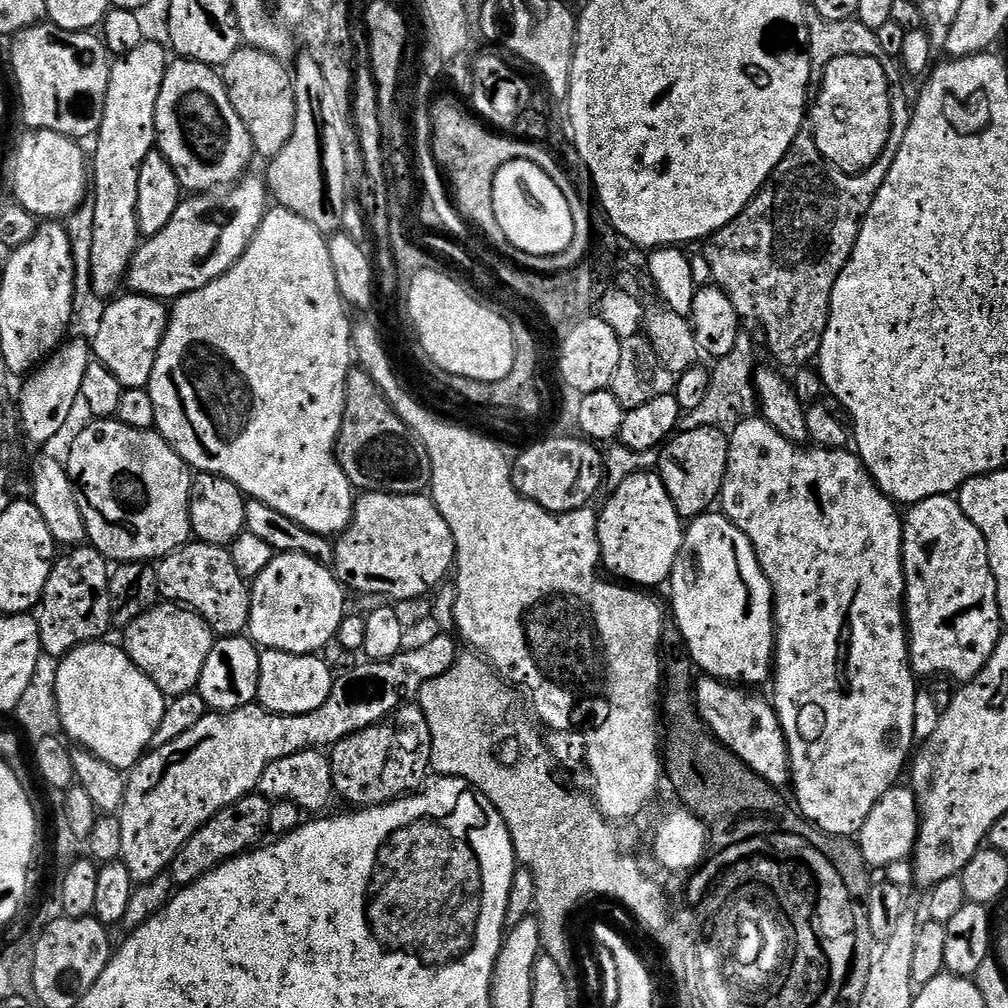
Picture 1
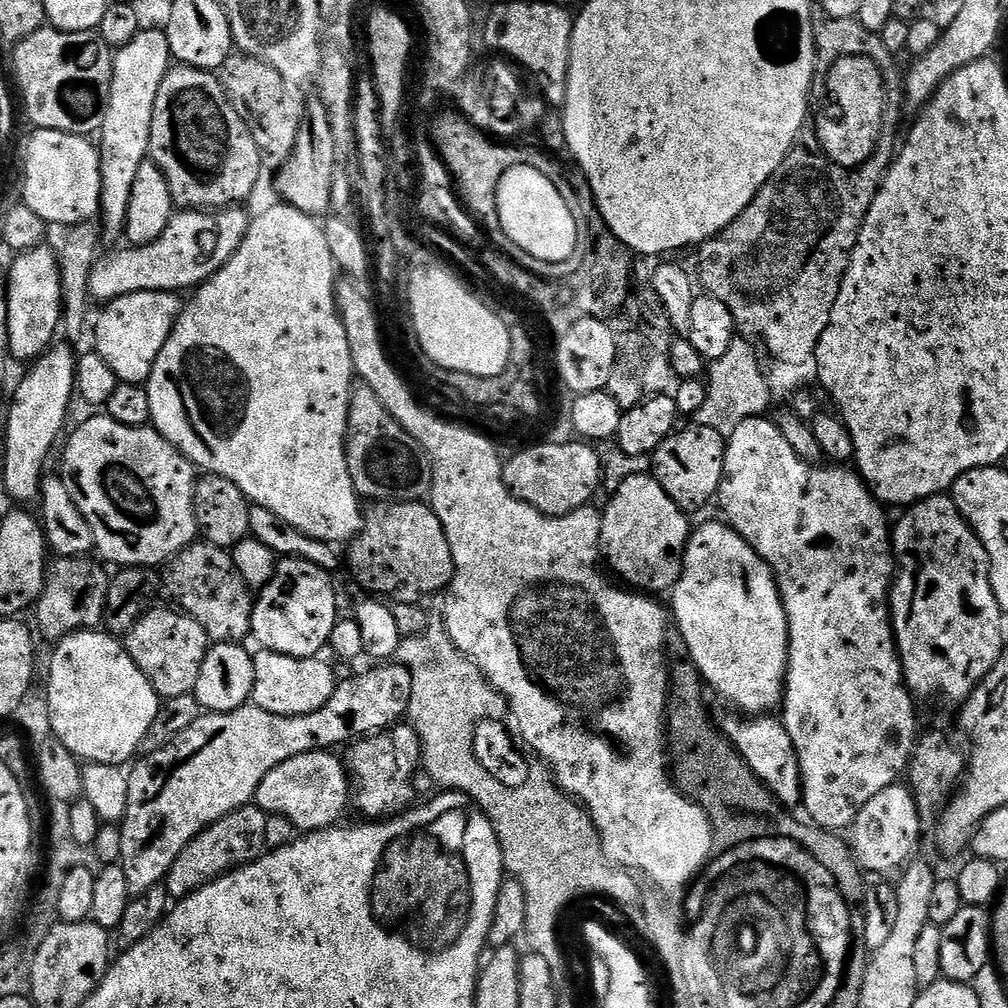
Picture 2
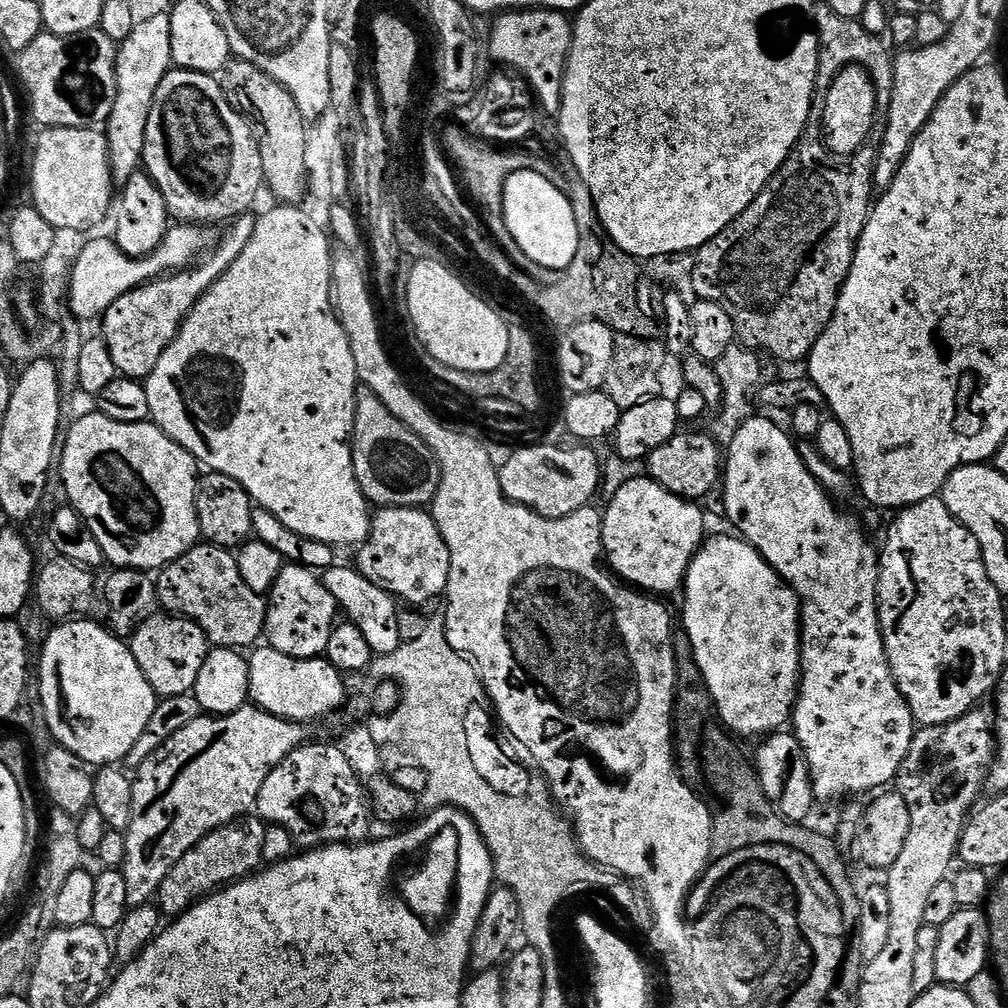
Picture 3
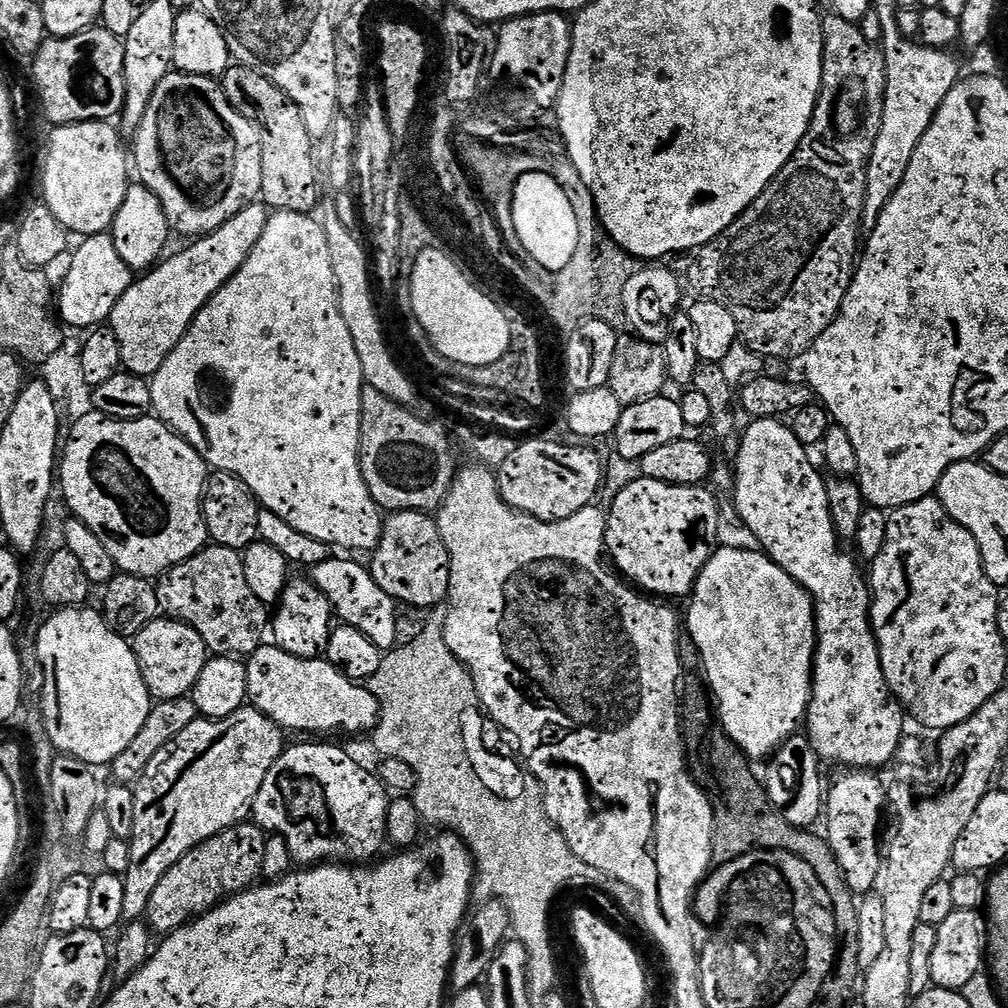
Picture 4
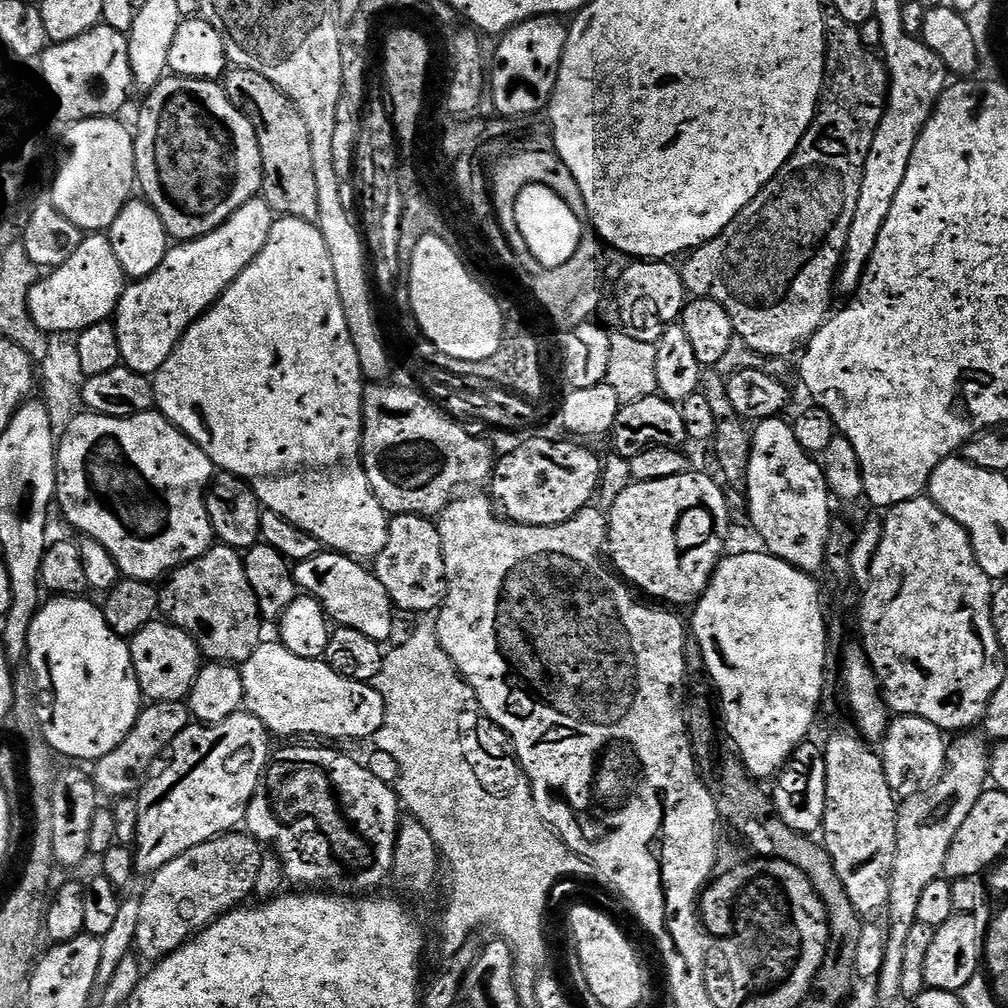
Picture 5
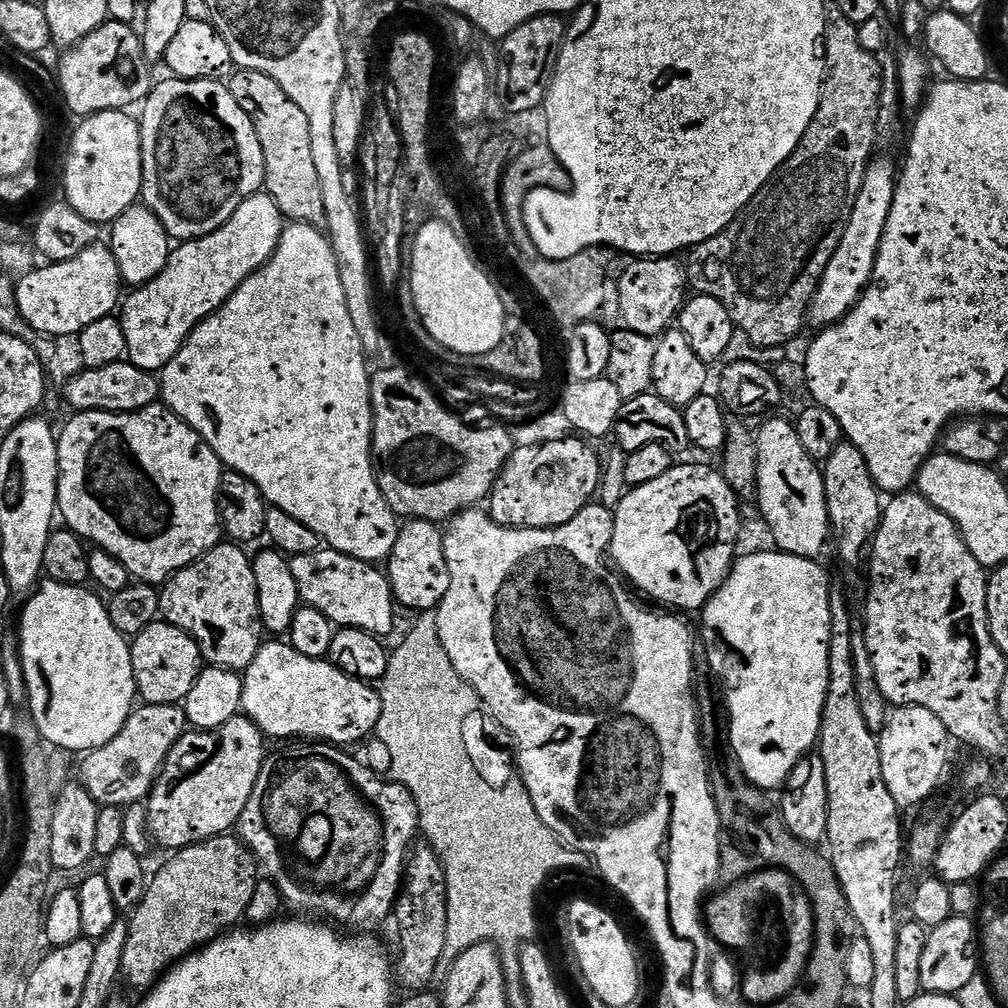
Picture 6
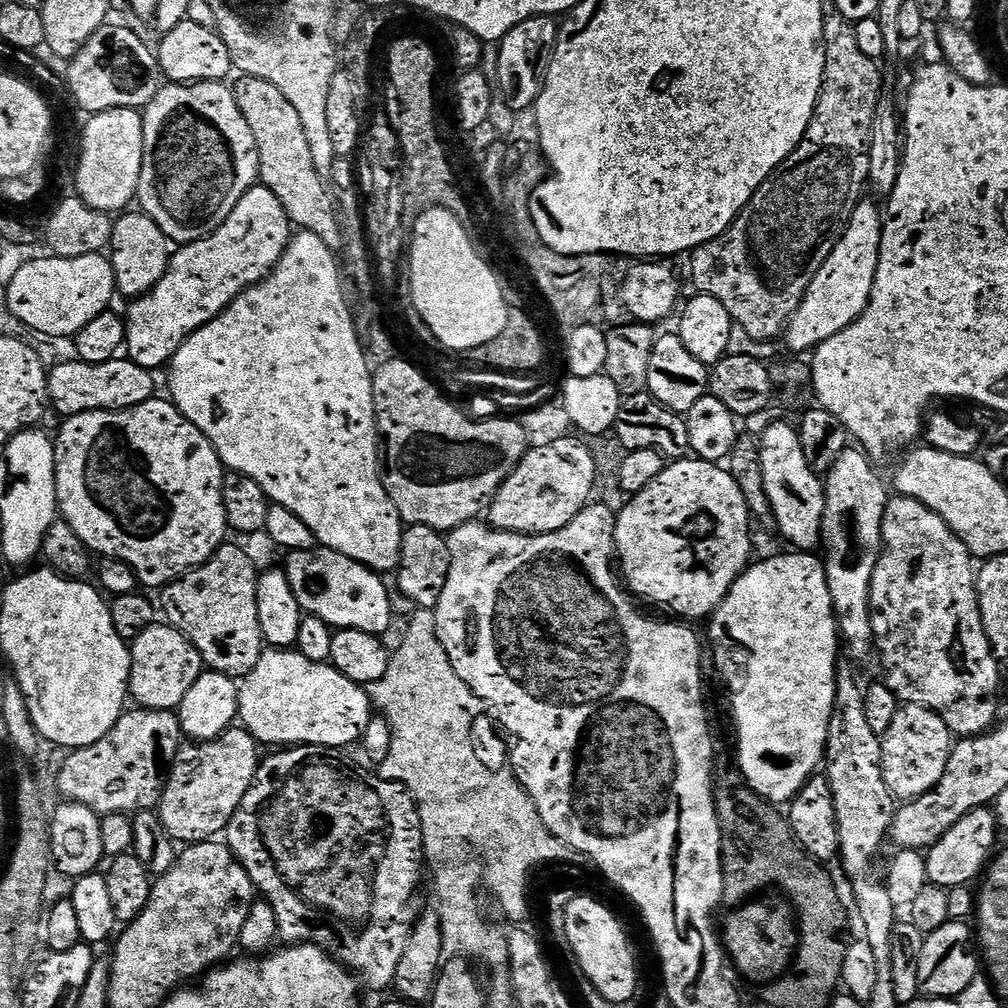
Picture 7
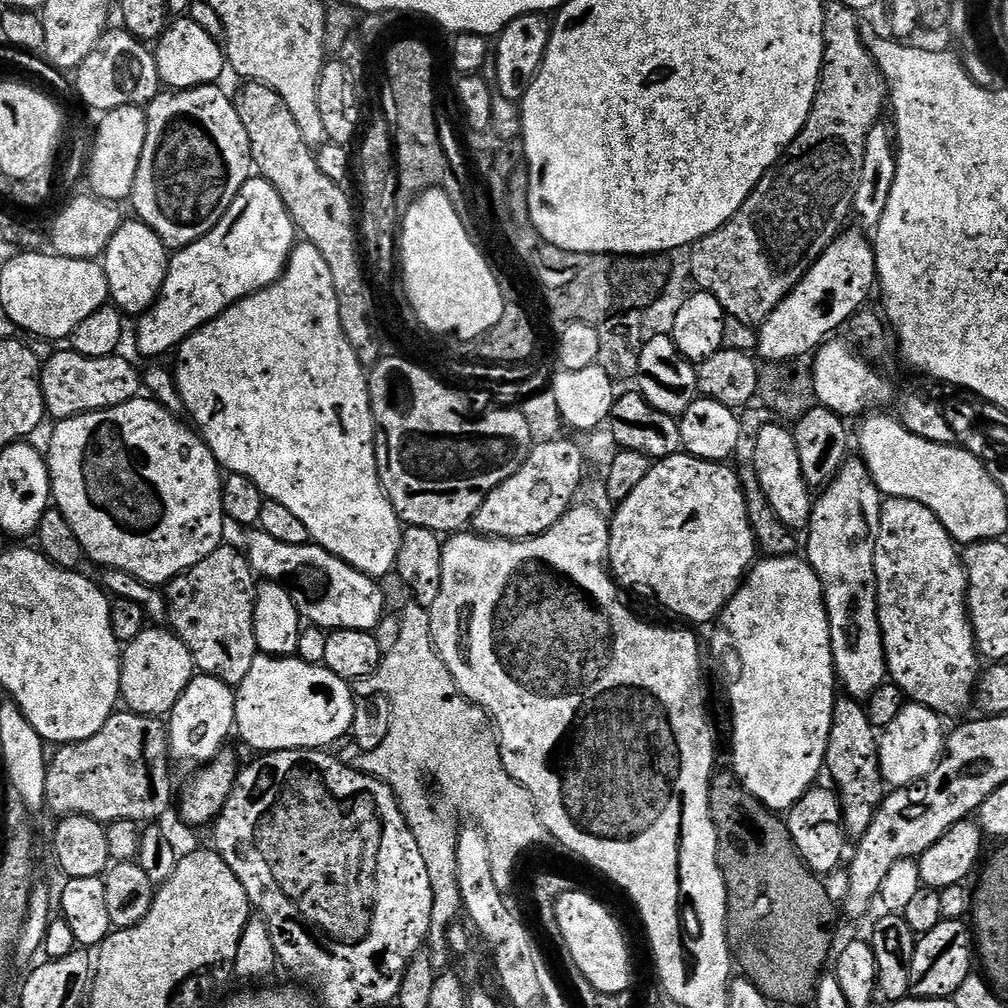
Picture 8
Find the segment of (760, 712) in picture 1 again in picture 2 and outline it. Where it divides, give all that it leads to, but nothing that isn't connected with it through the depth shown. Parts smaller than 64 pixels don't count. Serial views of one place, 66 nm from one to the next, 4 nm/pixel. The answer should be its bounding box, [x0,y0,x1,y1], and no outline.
[722,714,803,810]

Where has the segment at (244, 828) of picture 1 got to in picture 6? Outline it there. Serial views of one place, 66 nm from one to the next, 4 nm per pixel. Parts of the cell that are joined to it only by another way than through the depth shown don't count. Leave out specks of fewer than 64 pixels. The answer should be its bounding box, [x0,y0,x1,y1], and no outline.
[120,835,258,990]

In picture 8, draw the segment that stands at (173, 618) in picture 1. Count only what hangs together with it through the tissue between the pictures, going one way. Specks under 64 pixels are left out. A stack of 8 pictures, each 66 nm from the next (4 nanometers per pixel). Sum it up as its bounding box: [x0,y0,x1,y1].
[120,626,198,718]

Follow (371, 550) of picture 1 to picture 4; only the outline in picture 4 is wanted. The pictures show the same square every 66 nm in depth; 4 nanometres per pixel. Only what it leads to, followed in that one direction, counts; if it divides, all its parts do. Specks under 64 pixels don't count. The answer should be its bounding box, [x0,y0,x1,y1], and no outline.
[370,510,450,610]

